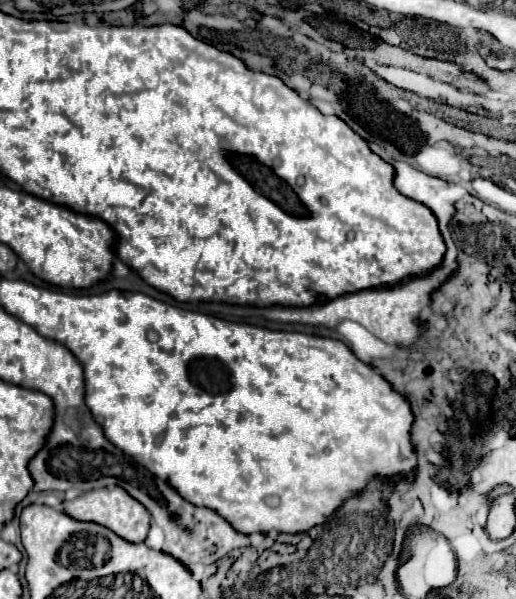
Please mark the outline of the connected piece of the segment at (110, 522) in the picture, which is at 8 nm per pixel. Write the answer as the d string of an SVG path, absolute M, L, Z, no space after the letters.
M122 487L86 491L80 497L76 497L74 501L66 503L66 513L72 515L74 519L80 519L80 521L100 523L100 525L116 531L120 537L132 541L132 543L142 543L148 537L148 529L150 529L148 509L140 501L136 501L132 495L128 495L128 491L124 491Z

